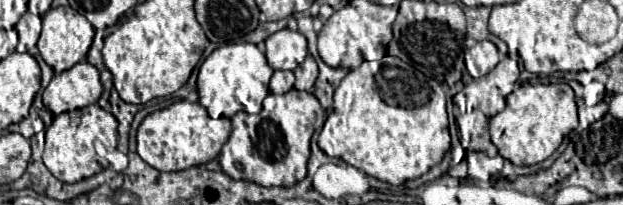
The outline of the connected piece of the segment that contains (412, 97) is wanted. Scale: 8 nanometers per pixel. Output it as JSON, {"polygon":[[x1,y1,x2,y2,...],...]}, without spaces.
{"polygon":[[385,55,381,61,363,61,359,69,351,69,349,75,335,89,333,111,327,115,323,131,319,133,319,149,329,157,343,159,345,163,365,171,389,185,401,185,409,179,417,179,437,165,447,153,451,139,447,129,445,89,435,79,425,77,399,57]]}

